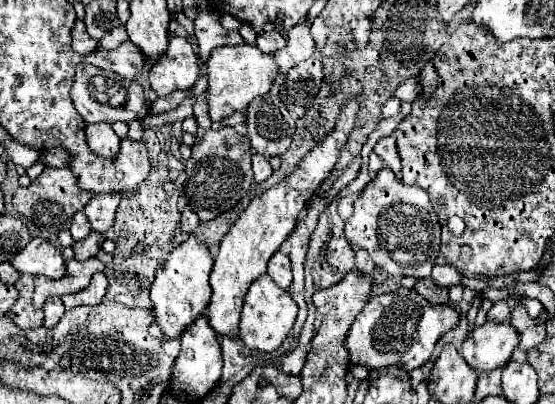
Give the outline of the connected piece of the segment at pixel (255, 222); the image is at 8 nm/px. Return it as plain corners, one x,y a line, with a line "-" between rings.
359,98
351,100
343,106
339,120
329,136
325,136
299,164
299,168
289,174
283,182
277,186
269,188
261,196
253,198
253,202
239,214
235,224
229,228
229,232
223,236
219,244
219,254
213,262
211,270
211,300
209,306
205,308
205,316
209,320
209,326
219,334
219,336
237,336
239,332
239,314
243,306
243,298
251,286
253,280
265,274
269,258
279,250
281,242
293,232
295,222
299,212
303,210
305,202
313,196
315,188
321,184
323,178
329,176
333,170
341,148
345,146
351,128
355,126
355,114
359,110

